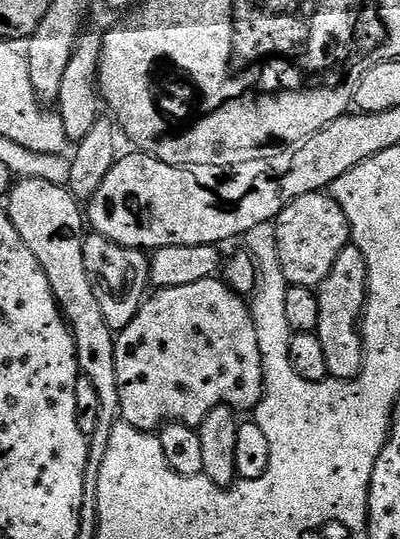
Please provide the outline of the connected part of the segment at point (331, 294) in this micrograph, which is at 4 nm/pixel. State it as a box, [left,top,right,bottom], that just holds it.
[317,245,367,379]

